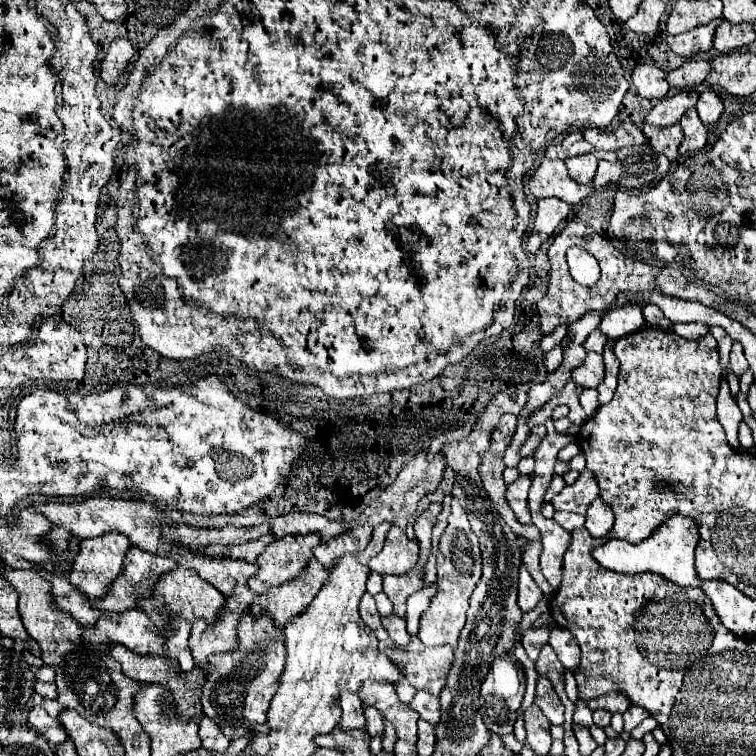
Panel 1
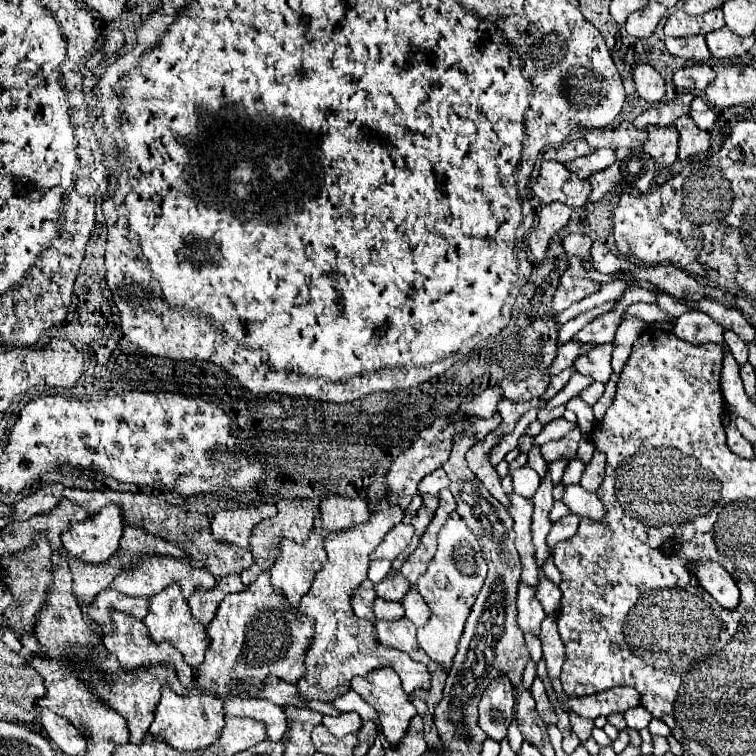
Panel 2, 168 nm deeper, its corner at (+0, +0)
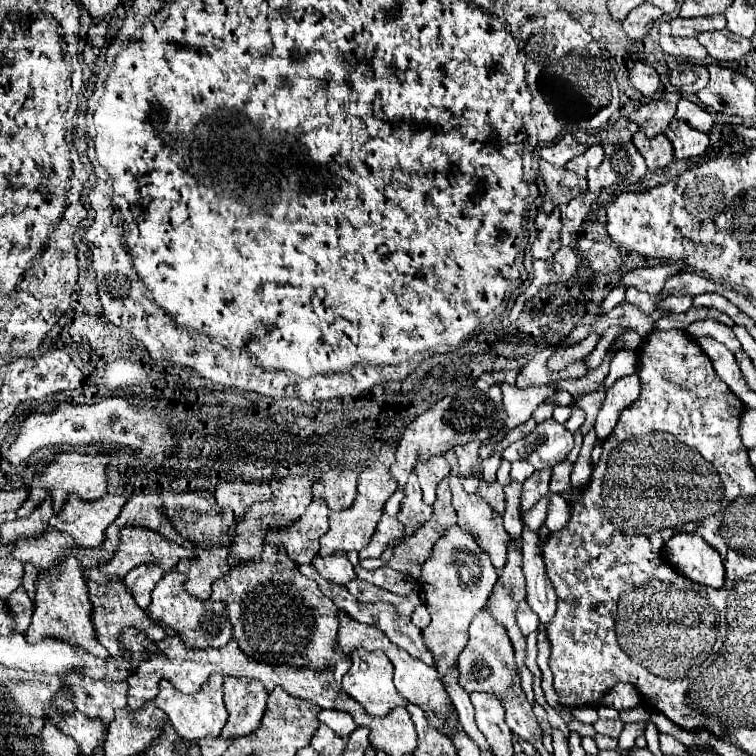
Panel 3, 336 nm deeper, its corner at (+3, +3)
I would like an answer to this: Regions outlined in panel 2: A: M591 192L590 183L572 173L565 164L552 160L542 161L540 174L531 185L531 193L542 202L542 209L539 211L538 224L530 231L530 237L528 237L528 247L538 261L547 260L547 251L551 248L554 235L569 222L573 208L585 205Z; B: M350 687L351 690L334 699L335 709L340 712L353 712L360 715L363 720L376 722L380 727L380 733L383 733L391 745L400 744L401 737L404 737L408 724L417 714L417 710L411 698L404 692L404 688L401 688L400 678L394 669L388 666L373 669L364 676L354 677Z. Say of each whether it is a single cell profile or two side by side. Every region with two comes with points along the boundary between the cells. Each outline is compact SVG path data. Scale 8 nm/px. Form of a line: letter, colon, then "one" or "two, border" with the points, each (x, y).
A: two, border (542, 205), (557, 201), (572, 208)
B: two, border (351, 690), (359, 694), (376, 711), (380, 726)

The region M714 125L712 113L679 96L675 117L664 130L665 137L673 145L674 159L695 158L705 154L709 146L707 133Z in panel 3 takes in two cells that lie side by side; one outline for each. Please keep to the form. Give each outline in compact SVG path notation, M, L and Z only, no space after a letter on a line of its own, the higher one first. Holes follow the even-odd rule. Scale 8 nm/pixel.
M684 95L678 98L675 117L677 117L678 120L687 122L689 126L692 126L695 130L699 130L699 132L709 133L714 125L712 113L698 106L695 102L691 102L691 100L685 98Z
M677 117L672 118L672 122L667 125L664 133L665 137L670 140L670 145L673 145L674 159L701 156L705 154L710 144L706 132L693 129L687 122L678 120Z

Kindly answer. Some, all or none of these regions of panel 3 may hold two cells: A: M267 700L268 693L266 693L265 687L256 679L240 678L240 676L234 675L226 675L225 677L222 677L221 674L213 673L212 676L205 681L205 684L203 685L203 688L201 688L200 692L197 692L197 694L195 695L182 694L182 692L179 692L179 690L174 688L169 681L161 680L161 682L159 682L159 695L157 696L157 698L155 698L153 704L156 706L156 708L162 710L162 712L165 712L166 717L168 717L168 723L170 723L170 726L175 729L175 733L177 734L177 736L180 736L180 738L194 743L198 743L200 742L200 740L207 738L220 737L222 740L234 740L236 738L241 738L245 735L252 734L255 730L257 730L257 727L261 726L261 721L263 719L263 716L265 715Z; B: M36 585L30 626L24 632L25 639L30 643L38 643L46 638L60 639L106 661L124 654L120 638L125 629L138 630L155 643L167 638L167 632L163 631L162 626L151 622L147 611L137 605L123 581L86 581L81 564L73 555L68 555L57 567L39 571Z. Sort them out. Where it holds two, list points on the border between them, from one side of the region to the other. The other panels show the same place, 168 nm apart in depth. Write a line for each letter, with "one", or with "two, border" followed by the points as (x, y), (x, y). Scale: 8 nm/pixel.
A: two, border (224, 677), (222, 684), (223, 705), (227, 712), (227, 719), (219, 732), (220, 736)
B: two, border (86, 581), (85, 588), (92, 606), (93, 630), (96, 639), (110, 656)

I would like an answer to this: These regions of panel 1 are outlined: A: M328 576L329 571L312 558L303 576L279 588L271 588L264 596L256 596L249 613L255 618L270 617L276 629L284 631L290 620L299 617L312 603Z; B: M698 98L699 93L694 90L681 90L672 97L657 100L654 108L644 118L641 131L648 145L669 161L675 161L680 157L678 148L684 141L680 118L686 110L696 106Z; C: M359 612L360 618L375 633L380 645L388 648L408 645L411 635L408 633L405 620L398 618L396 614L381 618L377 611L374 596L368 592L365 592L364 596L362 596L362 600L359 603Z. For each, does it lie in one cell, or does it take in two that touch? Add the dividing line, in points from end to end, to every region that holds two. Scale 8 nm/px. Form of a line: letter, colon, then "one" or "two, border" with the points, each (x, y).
A: one
B: two, border (644, 122), (659, 126), (666, 126), (672, 123), (678, 124)
C: two, border (381, 618), (381, 625), (397, 646)

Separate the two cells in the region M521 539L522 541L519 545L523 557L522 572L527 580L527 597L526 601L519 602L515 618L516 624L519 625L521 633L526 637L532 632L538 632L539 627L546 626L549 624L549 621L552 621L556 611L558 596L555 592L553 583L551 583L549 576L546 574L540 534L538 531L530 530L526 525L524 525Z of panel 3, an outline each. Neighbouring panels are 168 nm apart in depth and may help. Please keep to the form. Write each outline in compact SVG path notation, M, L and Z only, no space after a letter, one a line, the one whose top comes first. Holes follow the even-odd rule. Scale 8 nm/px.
M524 525L521 539L522 572L527 580L526 601L533 613L538 614L541 626L546 626L553 619L558 596L546 574L540 534Z
M527 601L519 602L517 606L517 614L515 614L516 624L519 625L521 633L526 636L529 636L532 632L538 632L541 623L537 613L533 613L533 610L530 609Z

